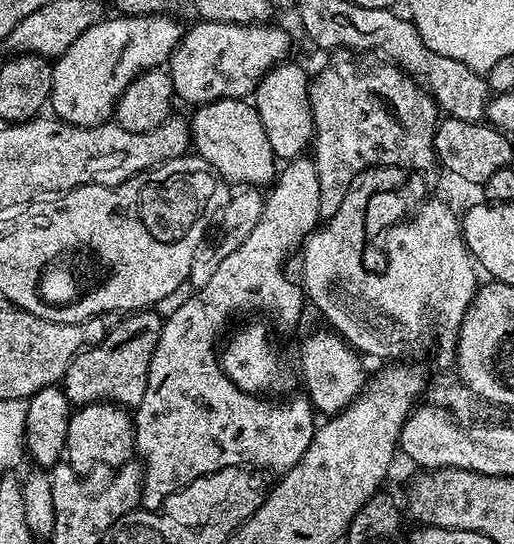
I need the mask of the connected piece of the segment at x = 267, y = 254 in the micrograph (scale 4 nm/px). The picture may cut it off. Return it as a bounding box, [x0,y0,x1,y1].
[133,155,321,511]

